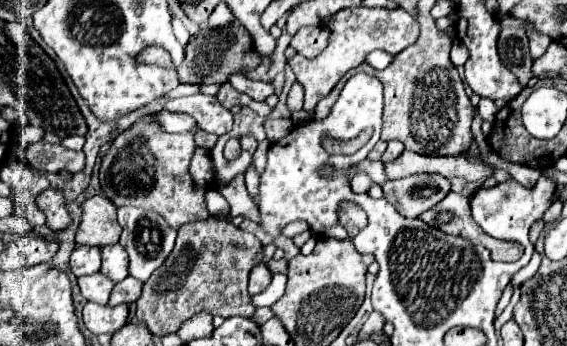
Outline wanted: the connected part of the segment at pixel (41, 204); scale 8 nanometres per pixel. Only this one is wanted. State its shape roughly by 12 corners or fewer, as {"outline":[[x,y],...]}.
{"outline":[[46,188],[36,206],[46,214],[52,232],[66,230],[72,222],[62,190]]}

